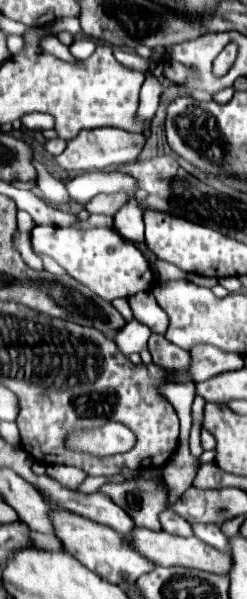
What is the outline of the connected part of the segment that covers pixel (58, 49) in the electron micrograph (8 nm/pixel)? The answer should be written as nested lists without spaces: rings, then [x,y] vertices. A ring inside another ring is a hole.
[[[51,34],[43,36],[43,38],[41,38],[41,48],[43,48],[45,52],[49,52],[49,54],[53,54],[53,56],[61,58],[61,60],[69,60],[69,62],[77,62],[77,58],[73,58],[73,56],[71,56],[69,48],[67,48],[65,44],[61,44],[57,36],[51,36]]]

